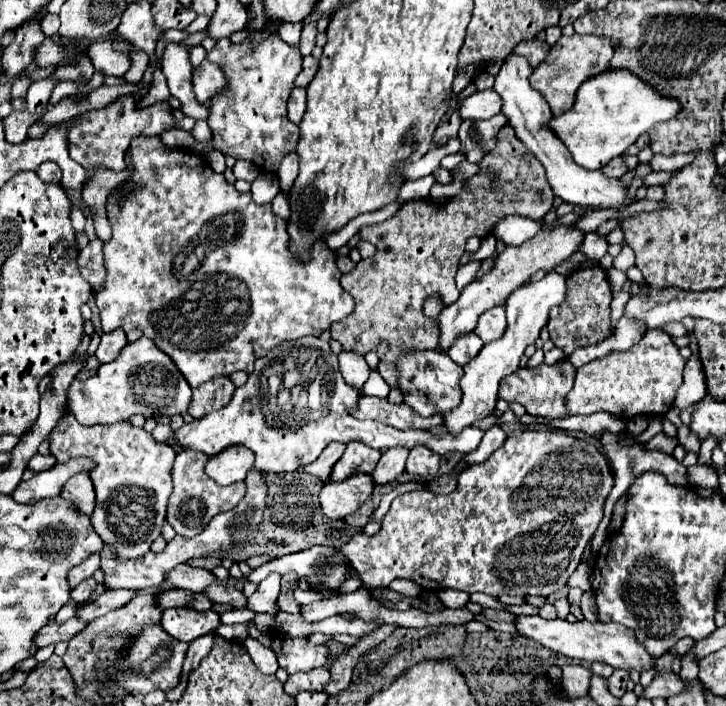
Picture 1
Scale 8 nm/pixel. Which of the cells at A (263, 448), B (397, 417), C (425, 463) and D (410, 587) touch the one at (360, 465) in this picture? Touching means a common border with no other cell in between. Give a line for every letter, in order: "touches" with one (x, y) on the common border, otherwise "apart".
A: touches (364, 444)
B: apart
C: apart
D: apart

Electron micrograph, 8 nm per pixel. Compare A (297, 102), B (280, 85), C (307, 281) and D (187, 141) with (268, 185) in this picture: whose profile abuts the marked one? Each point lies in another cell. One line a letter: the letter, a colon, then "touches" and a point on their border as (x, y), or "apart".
A: apart
B: touches (267, 171)
C: touches (256, 201)
D: apart

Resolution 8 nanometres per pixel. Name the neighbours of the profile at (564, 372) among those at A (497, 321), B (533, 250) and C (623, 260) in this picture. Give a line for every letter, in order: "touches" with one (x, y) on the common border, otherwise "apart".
A: apart
B: apart
C: apart

